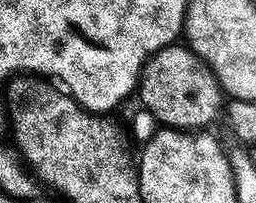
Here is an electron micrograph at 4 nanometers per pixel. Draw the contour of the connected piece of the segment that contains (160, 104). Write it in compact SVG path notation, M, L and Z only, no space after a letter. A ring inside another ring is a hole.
M188 45L165 46L145 61L141 77L137 79L136 93L151 117L165 128L200 131L223 110L223 91L217 77L209 71L203 59L197 57Z

